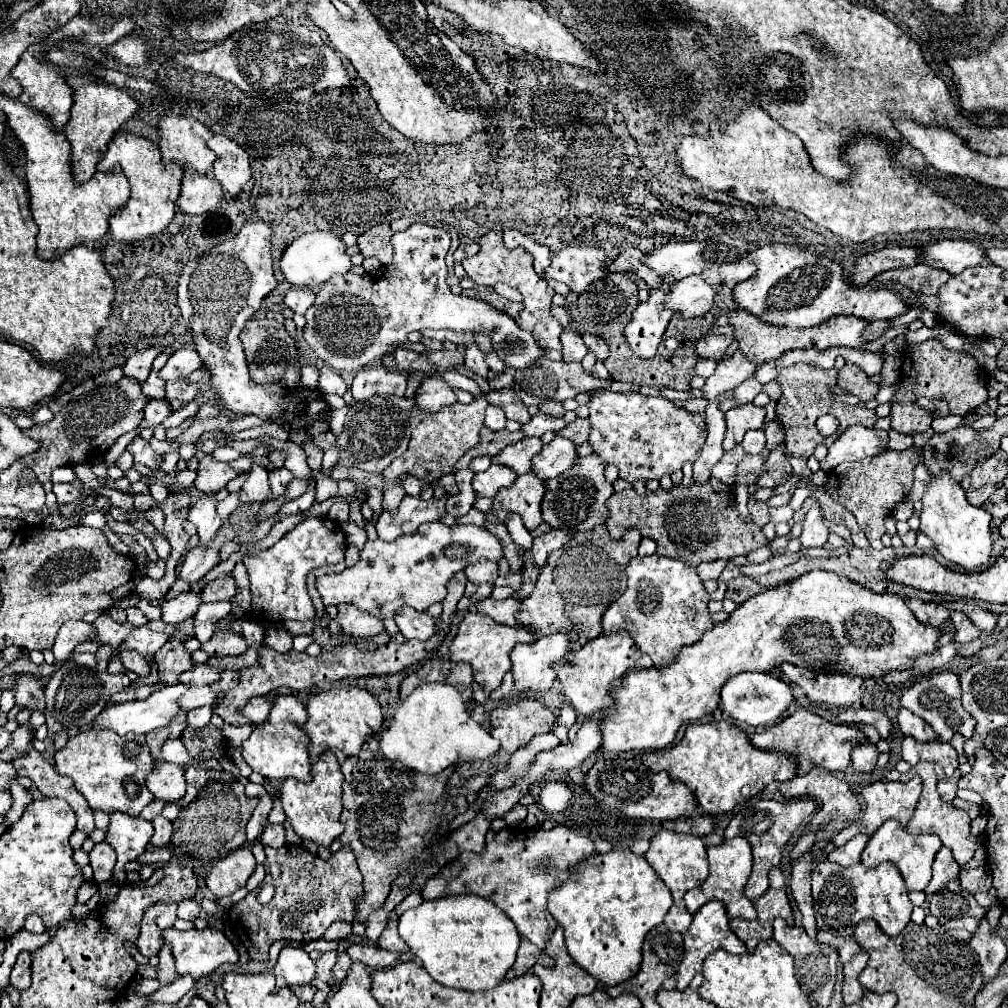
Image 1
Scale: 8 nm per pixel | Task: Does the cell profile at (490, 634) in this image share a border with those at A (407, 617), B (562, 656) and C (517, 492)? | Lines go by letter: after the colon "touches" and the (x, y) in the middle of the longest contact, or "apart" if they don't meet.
A: apart
B: touches (514, 647)
C: apart

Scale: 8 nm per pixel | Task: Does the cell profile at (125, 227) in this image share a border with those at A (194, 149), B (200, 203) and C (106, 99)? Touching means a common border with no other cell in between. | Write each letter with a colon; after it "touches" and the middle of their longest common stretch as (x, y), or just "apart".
A: touches (167, 162)
B: touches (180, 187)
C: touches (105, 150)

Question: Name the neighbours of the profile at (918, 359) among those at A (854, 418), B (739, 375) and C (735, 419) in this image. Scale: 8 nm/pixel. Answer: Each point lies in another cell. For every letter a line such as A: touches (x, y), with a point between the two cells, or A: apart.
A: apart
B: apart
C: apart

